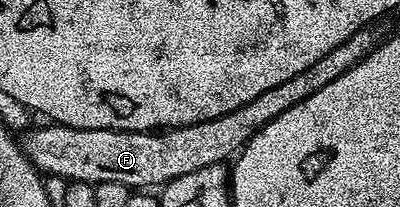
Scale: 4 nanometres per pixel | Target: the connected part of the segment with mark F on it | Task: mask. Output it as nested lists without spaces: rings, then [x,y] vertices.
[[[376,27],[359,29],[350,35],[350,39],[346,39],[346,43],[334,47],[330,55],[322,55],[314,67],[306,67],[306,71],[294,75],[294,79],[286,79],[286,83],[278,83],[278,87],[270,87],[270,91],[262,91],[258,99],[218,119],[177,129],[142,133],[131,133],[125,129],[79,129],[69,125],[44,123],[41,129],[32,127],[23,134],[22,148],[28,156],[28,162],[39,169],[41,174],[62,177],[67,182],[88,181],[91,185],[122,183],[133,191],[144,191],[152,187],[148,185],[163,187],[182,175],[190,175],[194,171],[202,171],[202,167],[219,165],[235,158],[244,144],[260,132],[262,127],[266,127],[266,123],[278,119],[282,111],[290,111],[290,107],[302,103],[302,99],[314,95],[314,91],[326,87],[326,83],[334,83],[338,75],[350,71],[350,67],[373,53],[380,46],[381,40],[382,34]]]

